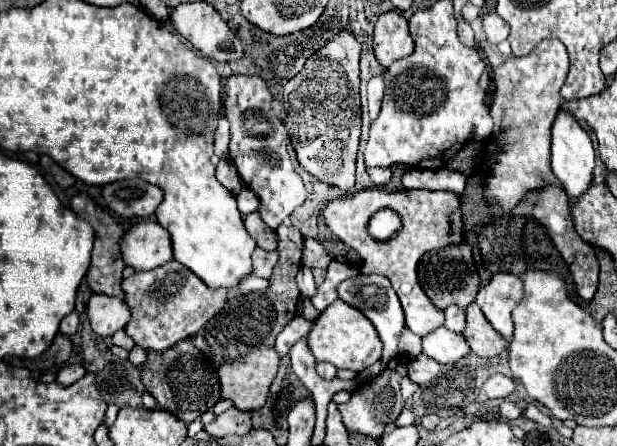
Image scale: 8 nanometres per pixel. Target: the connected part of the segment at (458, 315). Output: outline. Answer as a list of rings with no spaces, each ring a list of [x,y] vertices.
[[[450,305],[444,309],[444,315],[446,315],[446,327],[454,333],[462,333],[464,331],[464,325],[466,325],[466,319],[464,319],[464,311],[456,305]]]

